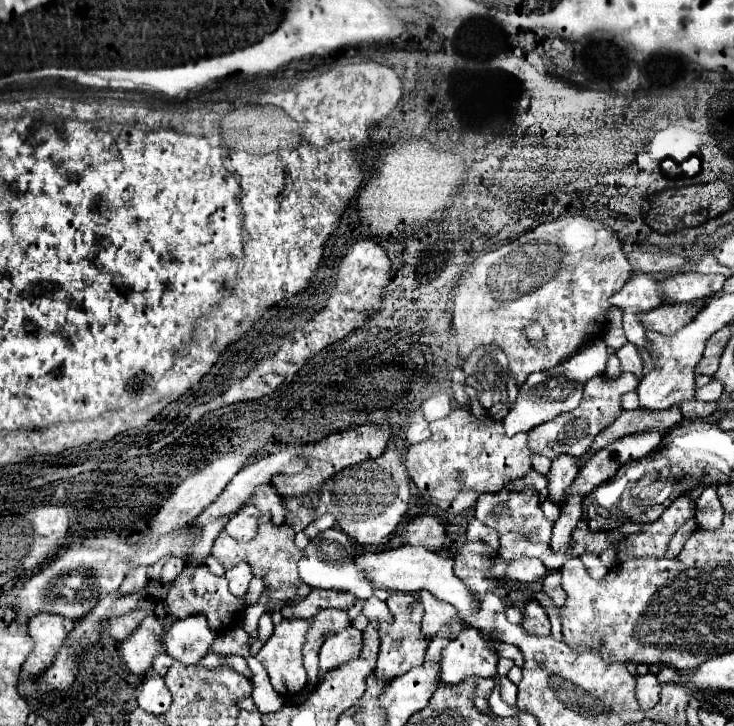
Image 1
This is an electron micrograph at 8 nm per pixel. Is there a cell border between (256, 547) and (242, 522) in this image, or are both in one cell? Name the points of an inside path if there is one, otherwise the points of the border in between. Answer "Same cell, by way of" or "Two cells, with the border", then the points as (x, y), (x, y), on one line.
Two cells, with the border (224, 531), (232, 539), (240, 541), (250, 540), (251, 538), (254, 538), (254, 535), (257, 533), (258, 519), (261, 514)

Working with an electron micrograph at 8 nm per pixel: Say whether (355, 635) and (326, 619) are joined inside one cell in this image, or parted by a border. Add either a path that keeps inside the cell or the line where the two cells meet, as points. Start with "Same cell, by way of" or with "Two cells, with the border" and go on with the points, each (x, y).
Two cells, with the border (319, 680), (319, 652), (321, 646), (325, 643), (325, 638), (329, 634), (340, 632), (351, 625)

